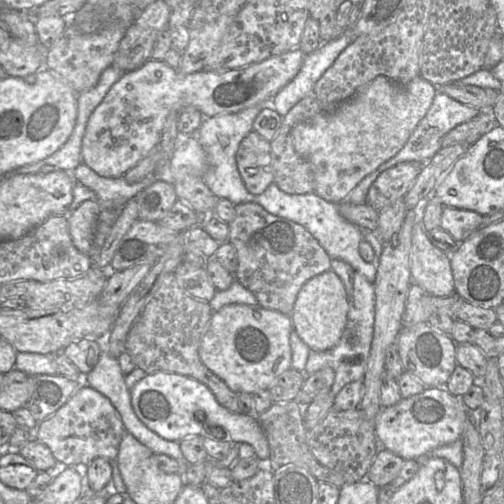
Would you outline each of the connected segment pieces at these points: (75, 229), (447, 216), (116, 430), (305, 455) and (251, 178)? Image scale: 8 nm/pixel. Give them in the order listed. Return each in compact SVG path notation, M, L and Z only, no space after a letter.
M87 200L67 218L71 240L83 254L90 255L92 253L93 237L99 213L99 202Z
M444 206L440 227L457 242L463 242L477 231L483 222L483 216L475 211Z
M82 385L55 413L38 422L36 440L44 443L59 466L84 468L98 457L116 461L125 432L122 419L111 401L88 385Z
M295 400L283 403L272 403L267 410L258 415L257 420L269 444L269 461L272 471L278 470L284 465L296 465L307 469L319 482L333 484L337 487L350 484L344 481L341 474L320 464L310 452L307 443L308 431L303 424L303 407Z
M254 131L241 141L236 163L246 189L254 195L263 193L274 182L270 142Z

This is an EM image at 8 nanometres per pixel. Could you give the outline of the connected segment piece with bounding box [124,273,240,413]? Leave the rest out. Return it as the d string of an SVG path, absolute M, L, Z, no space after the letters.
M174 273L162 275L159 286L132 325L124 350L136 367L146 374L155 372L176 373L193 378L206 385L216 400L232 413L240 413L238 394L210 371L199 357L199 346L212 317L209 302L195 299L183 292Z

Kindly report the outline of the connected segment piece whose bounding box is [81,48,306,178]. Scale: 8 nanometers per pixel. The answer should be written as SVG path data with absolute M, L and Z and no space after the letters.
M294 48L243 68L226 72L201 70L191 74L179 73L164 61L149 59L137 70L124 73L90 115L82 139L82 162L102 177L122 177L157 148L164 122L172 111L180 112L186 107L194 107L204 117L214 117L252 107L271 99L286 86L299 72L305 56L299 48Z

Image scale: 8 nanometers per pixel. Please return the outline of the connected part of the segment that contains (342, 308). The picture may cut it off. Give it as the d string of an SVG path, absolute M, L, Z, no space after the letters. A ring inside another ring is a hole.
M328 270L307 281L297 294L290 314L292 329L312 351L327 351L339 342L347 324L348 302L340 278Z

